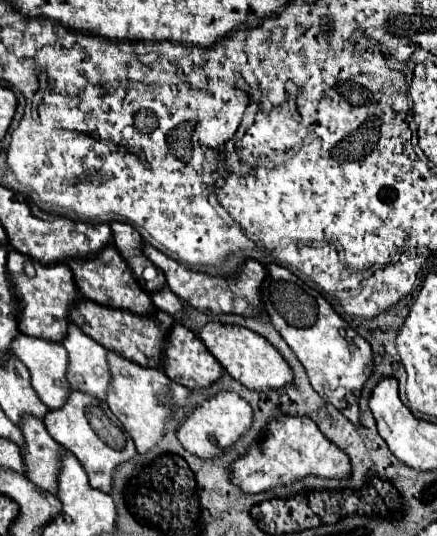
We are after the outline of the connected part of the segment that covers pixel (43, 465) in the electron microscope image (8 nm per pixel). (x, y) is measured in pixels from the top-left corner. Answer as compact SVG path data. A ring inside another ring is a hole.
M35 416L21 418L21 432L25 440L25 446L21 448L25 476L39 488L57 494L59 456L63 446L49 436L43 420Z

